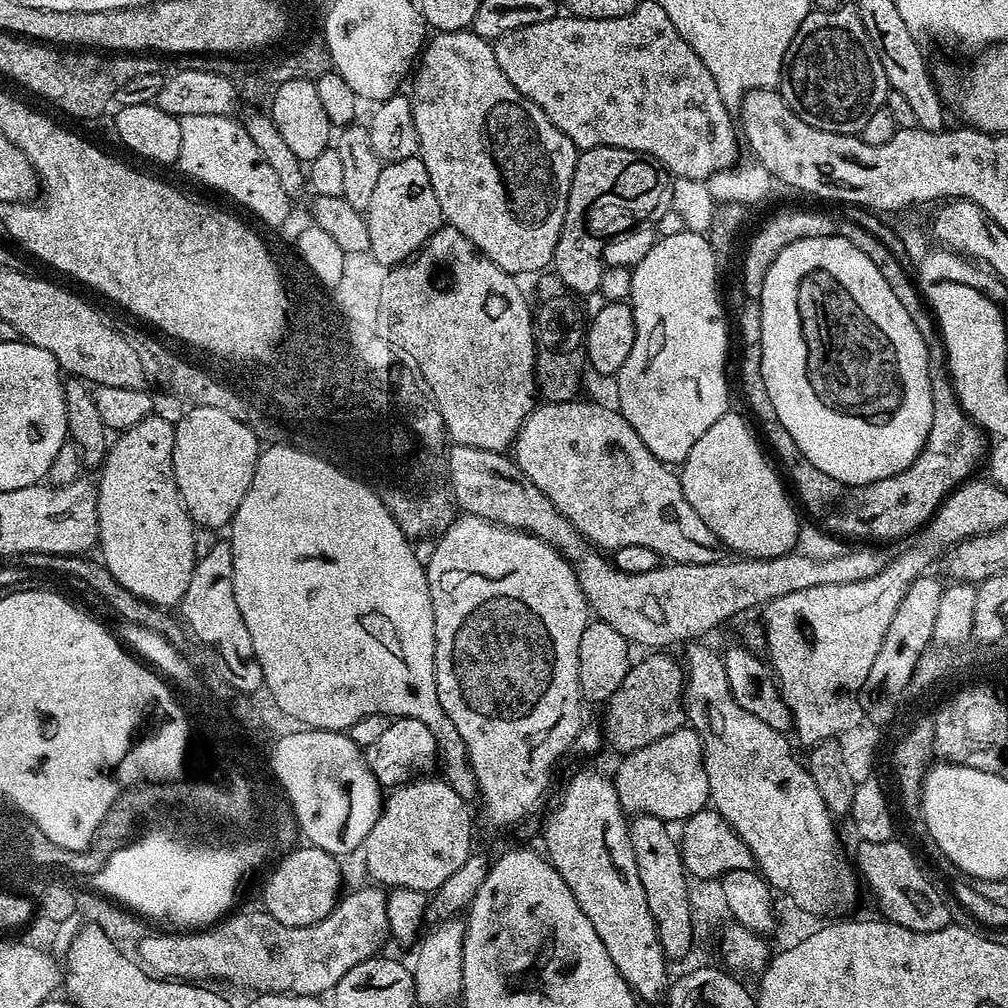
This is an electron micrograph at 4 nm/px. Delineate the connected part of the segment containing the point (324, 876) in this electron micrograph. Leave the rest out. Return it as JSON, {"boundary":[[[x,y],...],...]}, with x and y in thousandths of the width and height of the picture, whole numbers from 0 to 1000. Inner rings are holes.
{"boundary":[[[294,839],[287,847],[277,850],[273,858],[275,861],[267,867],[266,874],[262,877],[261,904],[280,915],[280,919],[299,921],[314,917],[328,907],[338,888],[334,850],[318,841],[301,840]]]}

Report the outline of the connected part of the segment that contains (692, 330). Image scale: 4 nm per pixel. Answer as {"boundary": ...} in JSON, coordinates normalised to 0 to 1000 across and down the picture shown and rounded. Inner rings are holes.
{"boundary":[[[667,228],[663,232],[664,234],[656,233],[651,242],[645,246],[645,250],[626,267],[628,283],[625,284],[624,295],[631,330],[629,331],[629,341],[625,343],[625,351],[621,351],[621,359],[617,359],[617,363],[611,368],[610,375],[616,400],[614,409],[621,415],[621,419],[625,419],[625,423],[629,423],[629,431],[633,431],[633,435],[637,435],[637,438],[643,443],[645,450],[652,452],[657,459],[664,462],[675,462],[685,450],[685,446],[688,446],[688,438],[692,438],[692,435],[696,435],[696,431],[700,431],[700,427],[704,427],[704,423],[708,423],[708,419],[712,419],[712,415],[716,415],[719,409],[723,408],[722,373],[718,370],[718,360],[722,357],[722,321],[718,318],[718,306],[714,303],[714,290],[710,287],[712,265],[703,235],[697,230],[682,228],[677,230]]]}

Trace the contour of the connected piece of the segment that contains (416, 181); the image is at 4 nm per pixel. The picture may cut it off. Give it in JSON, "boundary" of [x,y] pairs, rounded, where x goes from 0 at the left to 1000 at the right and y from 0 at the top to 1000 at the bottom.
{"boundary":[[[416,154],[402,159],[391,159],[378,166],[363,215],[366,224],[365,249],[369,250],[371,258],[382,264],[392,264],[408,258],[420,246],[422,240],[437,229],[438,215],[435,195],[431,193],[431,185],[427,185],[427,173],[423,173],[423,165],[417,160]]]}

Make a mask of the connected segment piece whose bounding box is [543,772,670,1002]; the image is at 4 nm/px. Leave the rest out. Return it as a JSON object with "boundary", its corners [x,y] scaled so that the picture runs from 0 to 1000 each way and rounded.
{"boundary":[[[571,766],[540,813],[539,844],[550,863],[558,867],[558,875],[565,879],[577,907],[585,911],[585,919],[597,931],[613,966],[636,993],[654,993],[665,975],[664,957],[645,899],[641,899],[641,883],[637,883],[637,871],[633,871],[623,819],[610,777],[595,766]]]}

